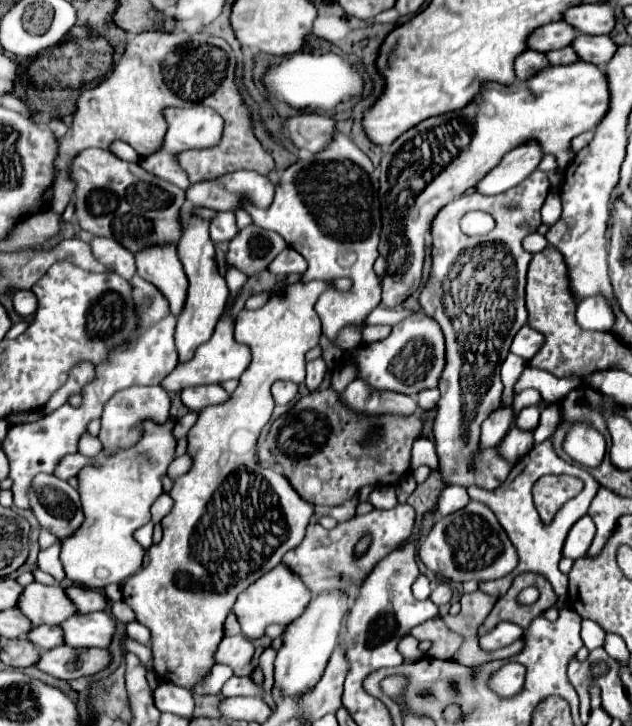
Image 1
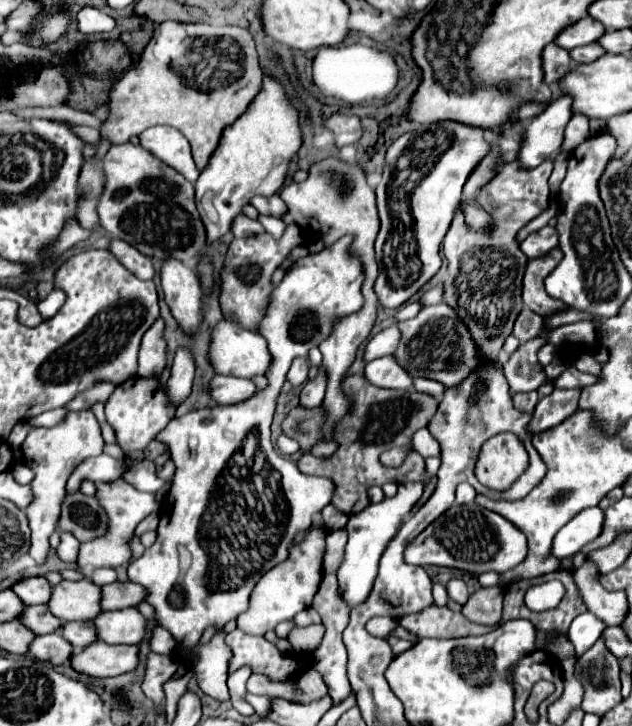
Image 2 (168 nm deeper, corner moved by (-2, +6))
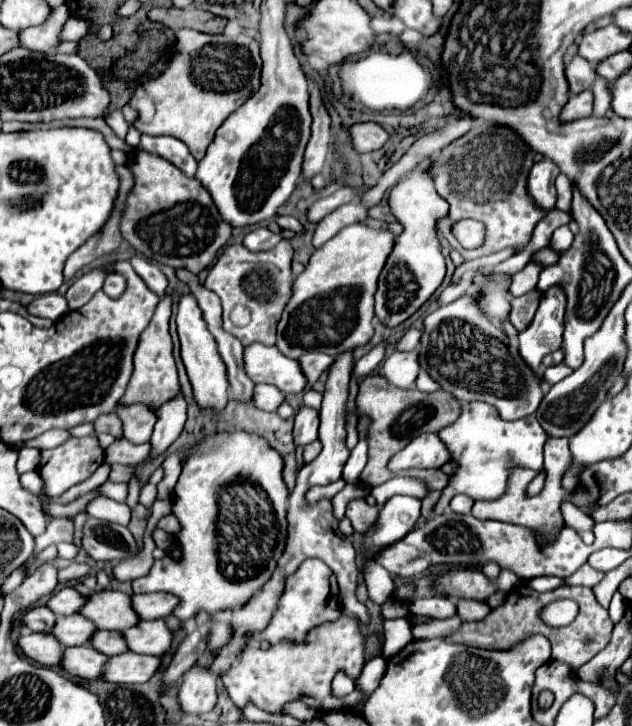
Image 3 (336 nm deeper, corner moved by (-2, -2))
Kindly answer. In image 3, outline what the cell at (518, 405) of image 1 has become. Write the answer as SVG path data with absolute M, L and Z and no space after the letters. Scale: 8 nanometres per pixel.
M559 363L557 367L547 367L545 369L545 379L547 379L547 383L549 385L555 385L557 381L561 381L561 379L565 379L567 375L571 375L573 373L573 369L571 367L567 367L565 363Z

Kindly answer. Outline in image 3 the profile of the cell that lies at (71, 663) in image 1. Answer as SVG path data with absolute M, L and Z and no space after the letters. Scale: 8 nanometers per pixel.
M127 651L127 653L107 659L101 679L109 681L109 683L117 683L117 685L145 683L157 671L159 663L161 663L159 657Z

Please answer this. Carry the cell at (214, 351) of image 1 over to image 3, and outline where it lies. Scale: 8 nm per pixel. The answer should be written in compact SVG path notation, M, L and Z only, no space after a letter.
M251 345L243 351L243 369L255 383L271 383L281 393L299 393L305 389L305 375L297 361L285 357L277 347Z

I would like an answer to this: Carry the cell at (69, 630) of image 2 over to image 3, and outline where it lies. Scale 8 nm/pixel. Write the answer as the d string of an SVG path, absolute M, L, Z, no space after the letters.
M95 631L91 635L89 645L93 649L97 649L99 653L105 653L107 657L119 655L119 653L125 653L127 651L127 645L125 645L123 635L119 631L117 633L111 633L111 631Z

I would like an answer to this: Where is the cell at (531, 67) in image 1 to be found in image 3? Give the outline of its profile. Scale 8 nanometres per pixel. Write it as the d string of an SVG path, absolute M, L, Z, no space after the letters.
M573 55L571 59L565 61L565 77L569 81L569 93L577 95L591 87L591 81L595 81L597 73L589 61L585 61L579 55Z

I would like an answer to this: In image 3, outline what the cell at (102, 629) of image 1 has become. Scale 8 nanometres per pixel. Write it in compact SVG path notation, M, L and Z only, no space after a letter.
M141 619L139 625L133 625L131 629L121 631L123 637L127 637L129 651L143 653L143 655L163 655L171 647L173 633L167 629L167 625L161 619L145 621Z

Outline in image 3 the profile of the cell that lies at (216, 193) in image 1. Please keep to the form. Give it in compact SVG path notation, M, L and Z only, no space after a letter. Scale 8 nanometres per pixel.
M279 215L279 217L277 217L277 225L283 227L283 229L291 229L291 231L295 231L295 233L301 231L301 223L299 223L293 215Z

